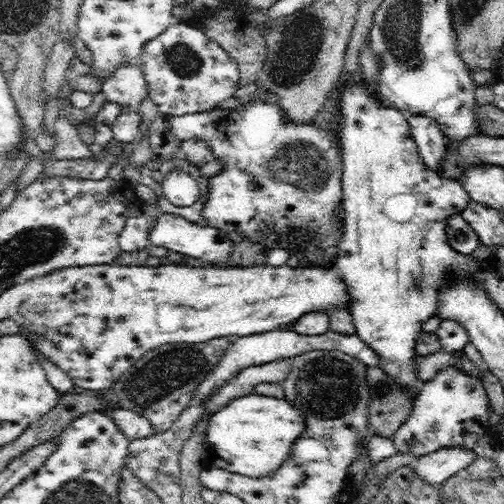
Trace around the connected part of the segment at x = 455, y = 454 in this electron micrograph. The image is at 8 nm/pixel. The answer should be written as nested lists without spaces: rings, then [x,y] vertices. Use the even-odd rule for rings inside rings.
[[[450,447],[418,457],[412,464],[412,469],[420,475],[420,479],[430,483],[432,487],[440,488],[450,476],[470,466],[476,457],[472,449]]]

